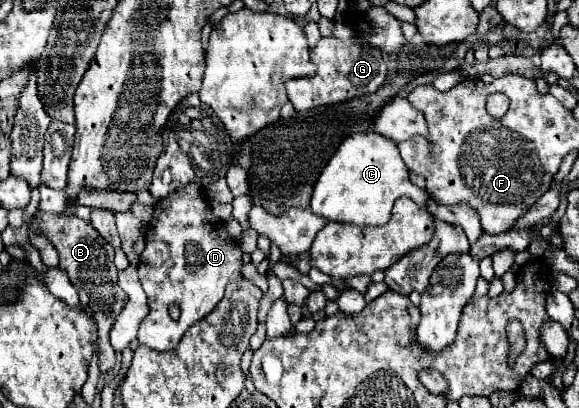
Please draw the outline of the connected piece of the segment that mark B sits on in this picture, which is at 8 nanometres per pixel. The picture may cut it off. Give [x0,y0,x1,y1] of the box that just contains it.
[39,214,127,372]

